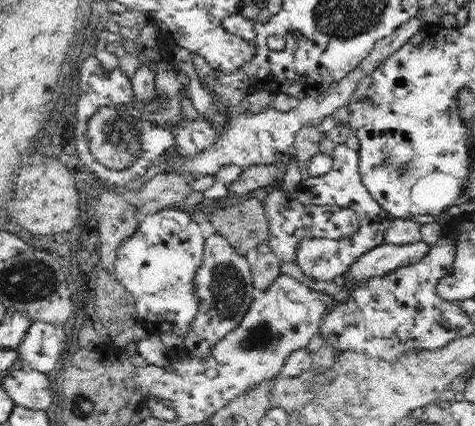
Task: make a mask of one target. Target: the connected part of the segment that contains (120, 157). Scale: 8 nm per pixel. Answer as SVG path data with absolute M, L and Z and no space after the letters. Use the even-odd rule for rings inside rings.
M115 105L97 109L89 119L85 140L93 158L108 169L121 172L131 168L144 153L143 141L140 135L140 125L131 115L125 115L121 108ZM111 134L119 134L117 142L111 142Z

